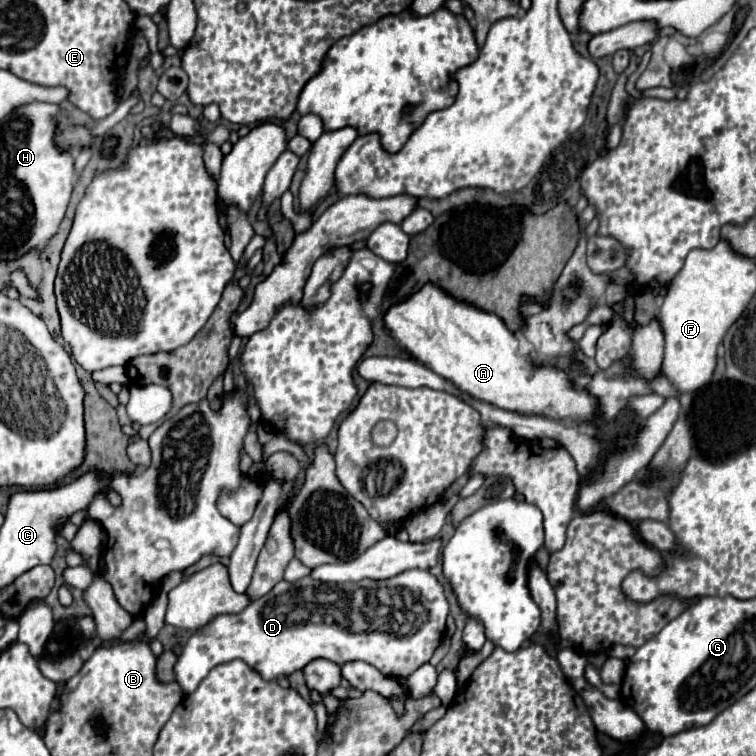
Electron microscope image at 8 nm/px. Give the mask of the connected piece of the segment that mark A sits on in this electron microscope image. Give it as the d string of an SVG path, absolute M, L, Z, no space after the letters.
M426 284L422 290L412 294L412 298L408 298L406 302L392 306L384 316L384 326L388 334L418 362L432 368L438 376L450 380L462 392L478 400L484 400L488 404L494 404L504 410L512 410L512 412L544 414L554 420L574 418L578 422L590 422L596 416L596 398L590 396L586 390L574 390L572 382L562 370L556 370L550 366L540 366L540 368L532 366L526 360L526 356L518 352L518 340L496 314L488 314L466 302L458 302L456 298L448 296L434 284Z

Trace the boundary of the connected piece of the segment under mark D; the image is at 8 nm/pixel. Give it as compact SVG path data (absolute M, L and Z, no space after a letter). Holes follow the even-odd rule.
M406 570L406 572L402 572L402 574L394 576L394 578L388 578L388 580L384 580L384 582L360 580L360 582L346 582L346 584L322 584L322 582L312 580L312 578L302 578L302 580L298 580L298 582L286 582L286 580L282 580L282 582L278 582L262 600L250 602L248 608L246 608L246 612L242 610L240 614L216 616L214 620L210 620L210 624L206 624L206 628L200 628L200 632L194 632L194 634L188 638L188 642L184 644L182 654L178 656L178 662L176 662L176 666L174 666L174 680L176 680L178 686L182 688L182 694L188 696L188 694L192 694L192 692L196 690L198 682L200 682L202 678L206 678L208 672L210 672L214 666L226 664L226 662L232 662L232 660L238 660L238 658L244 660L250 668L254 668L264 680L274 680L274 678L278 678L278 676L286 676L286 674L292 674L292 672L296 672L296 670L302 670L302 668L304 668L310 660L314 660L314 658L328 658L328 660L332 660L332 662L336 662L336 664L344 664L344 662L352 662L352 660L362 660L362 662L372 664L374 668L378 668L378 670L380 670L382 674L386 674L386 676L406 678L406 676L410 676L418 666L422 666L424 662L428 662L428 660L432 658L436 646L440 644L440 640L442 640L444 634L446 634L446 618L448 618L448 612L450 612L450 608L448 608L448 602L446 602L446 598L444 598L444 588L442 588L442 584L440 584L428 570ZM392 598L402 600L402 604L404 604L404 622L398 622L398 614L390 614L390 612L392 612L390 608L396 608L396 606L394 606L396 600L392 600Z

